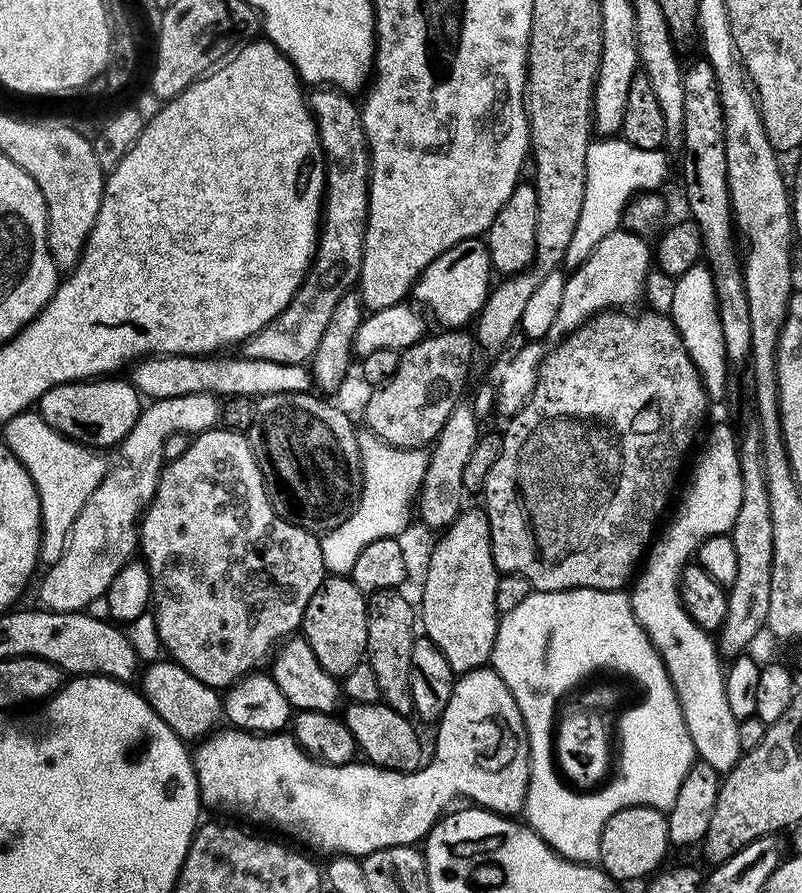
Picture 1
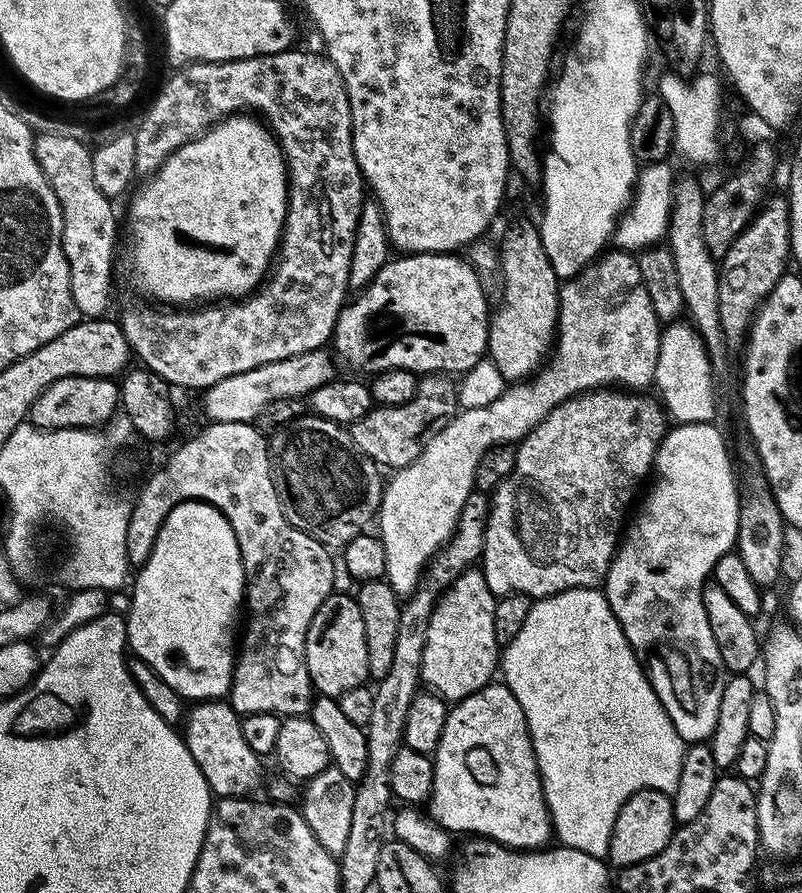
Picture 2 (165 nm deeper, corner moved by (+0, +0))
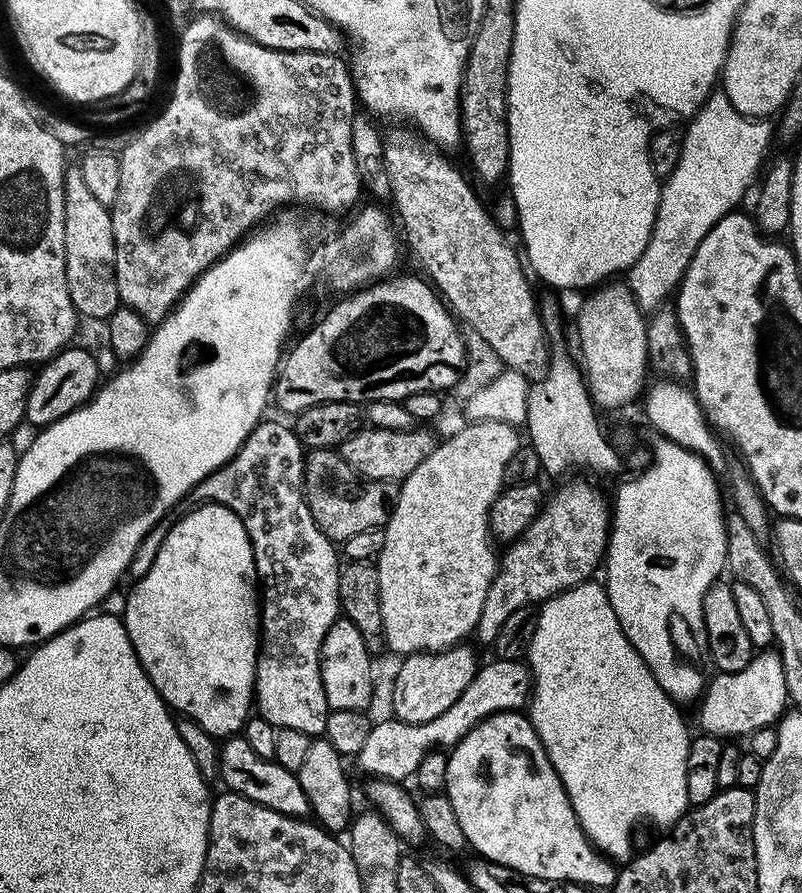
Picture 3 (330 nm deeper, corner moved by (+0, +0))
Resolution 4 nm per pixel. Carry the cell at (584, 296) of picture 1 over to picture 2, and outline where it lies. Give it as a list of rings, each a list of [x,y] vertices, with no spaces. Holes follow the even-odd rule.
[[[608,250],[596,257],[592,263],[587,264],[580,273],[572,277],[571,280],[563,281],[560,285],[560,313],[558,314],[558,322],[556,323],[556,338],[554,347],[540,371],[535,376],[523,381],[513,383],[511,386],[505,387],[504,392],[500,397],[489,405],[480,406],[477,409],[468,409],[457,411],[452,417],[452,421],[447,424],[438,434],[434,434],[434,438],[430,438],[430,442],[422,450],[422,454],[418,454],[418,458],[414,458],[414,462],[410,462],[405,468],[393,471],[391,473],[392,481],[389,479],[384,485],[384,496],[380,499],[380,510],[378,513],[378,535],[380,541],[386,546],[386,579],[396,595],[401,598],[407,598],[412,595],[412,591],[421,583],[422,577],[428,567],[429,560],[444,547],[444,544],[452,536],[453,530],[456,528],[458,518],[462,514],[462,506],[466,503],[466,498],[472,491],[476,482],[476,471],[478,470],[478,458],[482,458],[482,454],[486,454],[486,450],[490,450],[490,446],[495,444],[510,444],[515,445],[517,442],[524,439],[526,434],[530,434],[530,430],[537,428],[545,418],[550,414],[550,410],[554,410],[562,402],[566,402],[571,396],[580,396],[583,392],[595,392],[598,388],[611,388],[619,386],[624,390],[644,390],[644,388],[653,383],[656,378],[656,367],[658,366],[658,354],[660,353],[660,334],[662,331],[662,322],[654,314],[654,306],[650,306],[650,294],[646,294],[646,286],[642,282],[642,270],[640,269],[639,259],[633,253],[623,250]]]

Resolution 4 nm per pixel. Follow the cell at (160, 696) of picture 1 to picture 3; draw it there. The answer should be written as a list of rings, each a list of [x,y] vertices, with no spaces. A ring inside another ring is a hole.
[[[243,735],[229,736],[220,744],[219,779],[224,780],[223,787],[227,791],[250,798],[262,806],[274,809],[278,814],[297,818],[304,818],[309,815],[310,809],[306,790],[302,790],[302,782],[295,772],[286,770],[275,760],[267,760],[254,754],[250,742],[246,742]]]

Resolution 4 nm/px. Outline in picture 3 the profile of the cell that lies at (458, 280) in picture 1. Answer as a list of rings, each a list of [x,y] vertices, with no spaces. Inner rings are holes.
[[[393,274],[385,279],[377,280],[375,284],[369,284],[366,288],[337,299],[340,301],[293,348],[291,345],[287,349],[274,381],[274,404],[277,404],[284,412],[295,414],[302,410],[310,410],[310,406],[318,406],[322,402],[349,400],[350,403],[359,405],[374,400],[398,400],[402,402],[410,394],[435,392],[445,390],[444,388],[448,388],[448,390],[455,389],[465,368],[465,337],[462,335],[461,325],[458,323],[457,317],[450,311],[448,304],[442,299],[440,292],[427,279],[421,278],[419,280],[416,276],[400,275]]]

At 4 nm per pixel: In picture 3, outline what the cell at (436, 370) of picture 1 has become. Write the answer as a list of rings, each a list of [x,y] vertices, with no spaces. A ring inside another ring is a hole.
[[[413,426],[402,430],[386,430],[385,428],[361,427],[338,451],[344,463],[361,477],[389,482],[403,482],[410,473],[436,449],[438,436],[431,432],[428,426]]]

